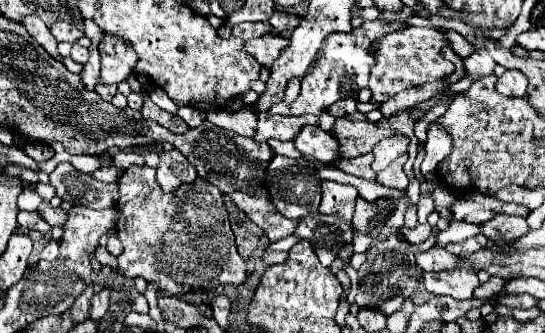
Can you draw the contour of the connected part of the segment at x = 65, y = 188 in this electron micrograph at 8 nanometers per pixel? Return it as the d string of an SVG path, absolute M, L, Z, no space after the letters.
M61 162L61 166L57 166L55 170L61 176L59 184L55 186L55 192L63 200L93 210L115 206L115 200L119 198L115 182L113 184L97 182L91 174L75 170L69 162Z

